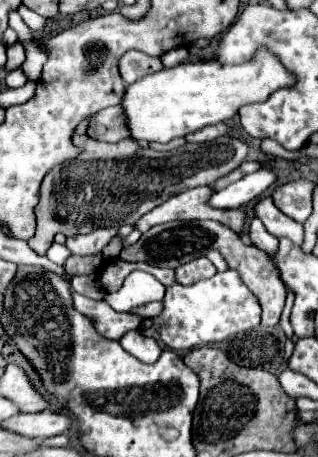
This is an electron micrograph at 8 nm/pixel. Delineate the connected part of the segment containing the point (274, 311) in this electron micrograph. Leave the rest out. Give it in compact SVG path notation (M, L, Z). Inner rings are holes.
M170 221L164 225L156 225L150 231L146 231L136 245L124 247L120 251L120 257L126 261L146 261L146 263L154 263L160 267L176 269L196 257L206 255L206 251L212 249L214 245L226 257L230 269L236 269L242 281L246 283L246 287L250 287L250 291L258 297L262 308L261 325L266 325L266 327L278 325L282 309L284 309L284 301L286 301L286 287L282 283L276 263L272 261L272 257L268 257L258 247L244 245L240 237L232 233L232 229L228 229L226 225L218 221Z

